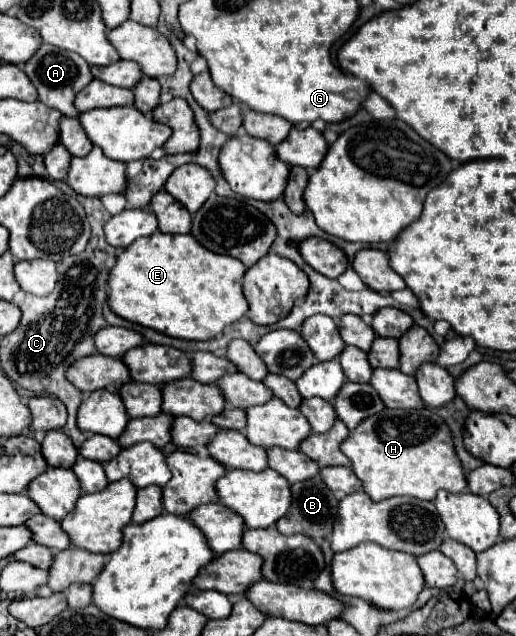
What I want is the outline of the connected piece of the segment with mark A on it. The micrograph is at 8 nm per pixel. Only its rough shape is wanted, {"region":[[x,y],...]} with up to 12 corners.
{"region":[[42,44],[22,66],[42,104],[78,116],[92,80],[78,54]]}

